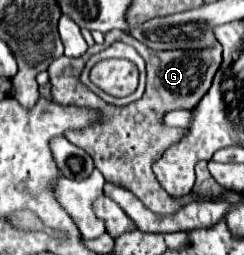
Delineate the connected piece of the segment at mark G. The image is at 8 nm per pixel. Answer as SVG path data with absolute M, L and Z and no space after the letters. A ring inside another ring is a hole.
M109 31L105 35L105 43L91 47L83 57L77 57L77 59L59 57L49 65L51 99L59 105L75 105L79 109L89 109L89 107L97 109L101 113L99 123L79 129L79 131L67 131L65 137L73 145L85 149L93 157L95 167L103 171L105 179L109 179L117 185L129 187L129 191L133 191L145 203L145 207L149 207L155 213L167 215L167 213L181 209L181 205L177 205L163 191L161 183L155 179L151 165L163 155L163 151L169 145L173 145L173 141L181 139L183 131L165 127L161 123L161 119L171 109L193 109L197 105L197 101L209 91L213 75L217 73L219 65L221 65L221 45L219 43L215 43L213 47L195 49L195 51L181 51L181 49L155 51L155 49L145 47L141 41L133 39L125 31ZM113 41L123 41L127 45L135 47L137 53L147 63L147 89L139 101L135 101L127 107L113 107L113 105L105 103L103 99L99 99L95 93L91 93L85 85L79 83L79 73L83 69L83 63L89 59L89 55L109 47ZM67 67L73 69L71 75L65 75Z

